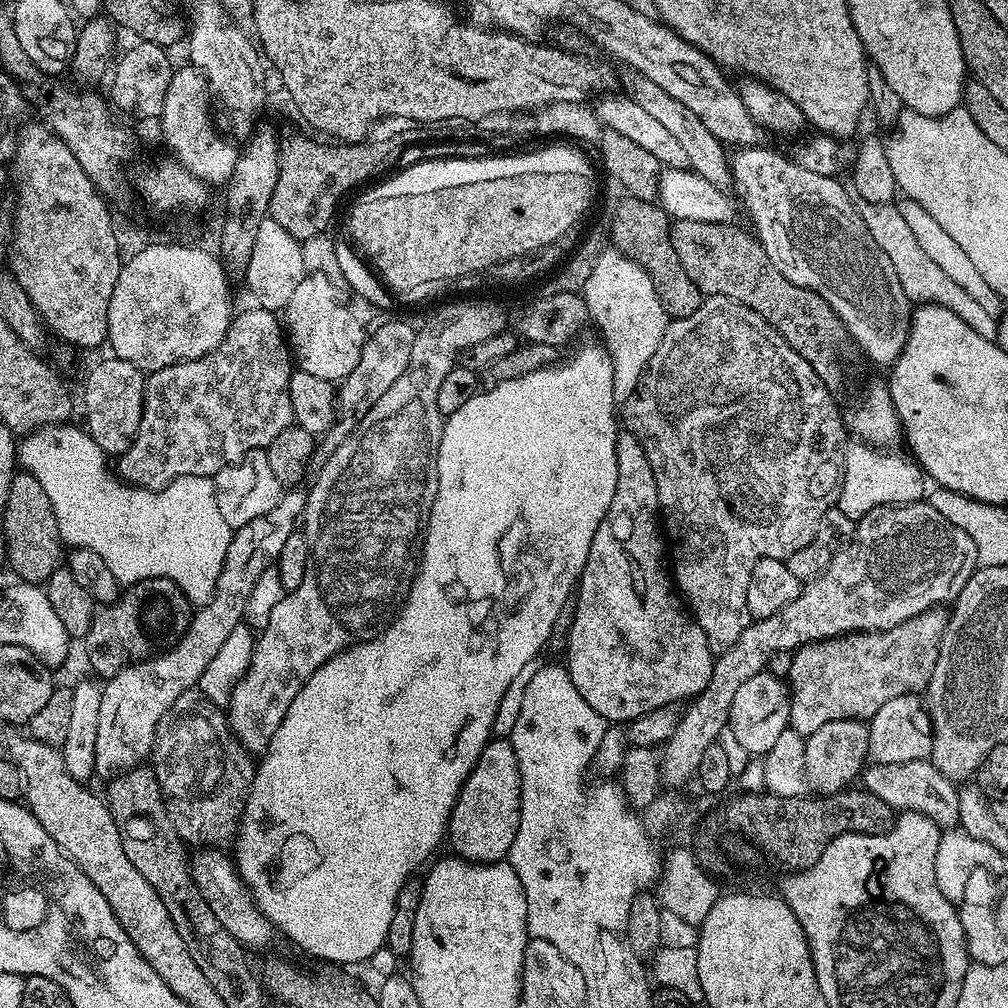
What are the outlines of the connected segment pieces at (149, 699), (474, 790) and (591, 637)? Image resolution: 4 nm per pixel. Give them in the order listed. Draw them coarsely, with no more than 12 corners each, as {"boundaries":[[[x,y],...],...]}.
{"boundaries":[[[307,491],[235,529],[184,637],[107,677],[97,777],[151,757],[297,531]],[[493,738],[452,808],[461,860],[503,861],[518,834],[520,771]],[[618,486],[574,596],[568,679],[608,722],[691,701],[714,654],[660,561],[656,487]]]}

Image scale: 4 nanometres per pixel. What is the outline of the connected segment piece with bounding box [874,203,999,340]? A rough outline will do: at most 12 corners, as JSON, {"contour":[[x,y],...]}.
{"contour":[[893,203],[875,205],[882,252],[903,294],[995,339],[997,319],[918,246]]}

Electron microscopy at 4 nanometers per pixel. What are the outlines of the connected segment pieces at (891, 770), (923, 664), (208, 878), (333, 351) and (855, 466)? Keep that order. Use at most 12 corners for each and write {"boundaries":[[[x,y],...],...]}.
{"boundaries":[[[931,759],[869,763],[863,791],[959,825],[958,788]],[[949,613],[792,653],[791,728],[925,691]],[[219,849],[191,857],[214,918],[245,949],[264,948],[272,923]],[[325,273],[282,314],[299,371],[332,383],[368,337]],[[856,442],[845,451],[838,506],[857,521],[914,504],[925,477],[910,460]]]}

